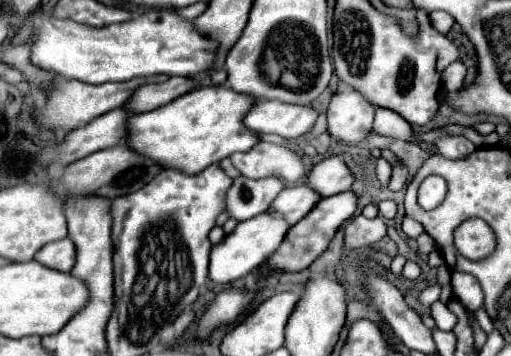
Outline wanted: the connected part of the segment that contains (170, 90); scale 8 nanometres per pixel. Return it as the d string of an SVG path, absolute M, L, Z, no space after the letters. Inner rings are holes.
M169 77L165 83L147 83L141 89L135 89L127 103L123 105L129 113L143 113L153 111L159 105L173 101L175 97L193 89L193 83L187 77Z

